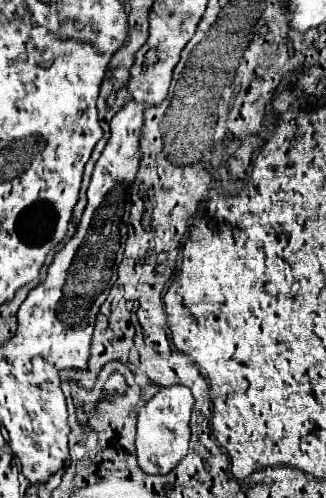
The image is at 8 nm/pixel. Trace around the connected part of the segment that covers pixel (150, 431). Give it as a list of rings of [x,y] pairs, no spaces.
[[[170,385],[160,389],[150,401],[146,401],[138,409],[136,449],[138,449],[138,465],[144,473],[166,475],[186,455],[188,439],[190,439],[188,421],[190,421],[192,405],[194,405],[194,397],[186,385]]]

